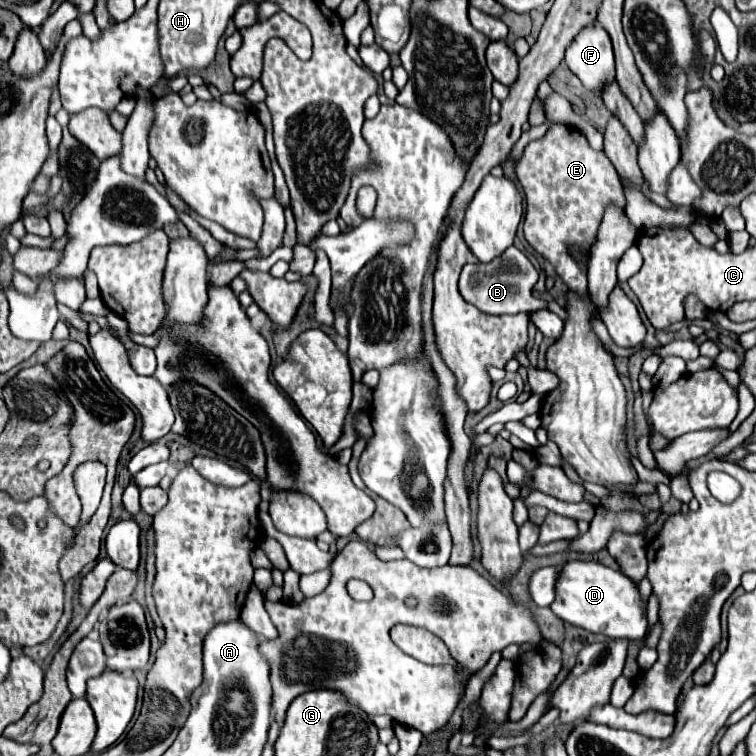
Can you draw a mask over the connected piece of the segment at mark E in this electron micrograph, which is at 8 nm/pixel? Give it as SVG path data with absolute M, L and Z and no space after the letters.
M555 123L547 129L547 133L541 139L531 141L521 159L515 165L515 173L519 179L519 185L523 187L525 193L525 219L523 219L523 233L527 243L539 253L543 255L557 271L557 275L567 283L569 289L573 289L579 295L587 293L587 271L583 271L573 257L569 255L569 247L571 245L579 245L585 251L591 249L591 245L595 243L595 233L599 227L599 221L603 217L605 205L615 203L615 205L625 205L625 197L623 197L623 189L619 183L619 175L615 171L615 167L611 167L611 161L605 157L605 153L593 151L585 139L583 133L579 133L573 127Z

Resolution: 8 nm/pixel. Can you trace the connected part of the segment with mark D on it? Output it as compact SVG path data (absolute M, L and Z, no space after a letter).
M567 561L555 583L555 601L551 611L565 623L581 627L591 633L601 633L611 639L641 639L647 631L647 605L639 597L637 585L625 577L621 571L615 571L597 561Z

